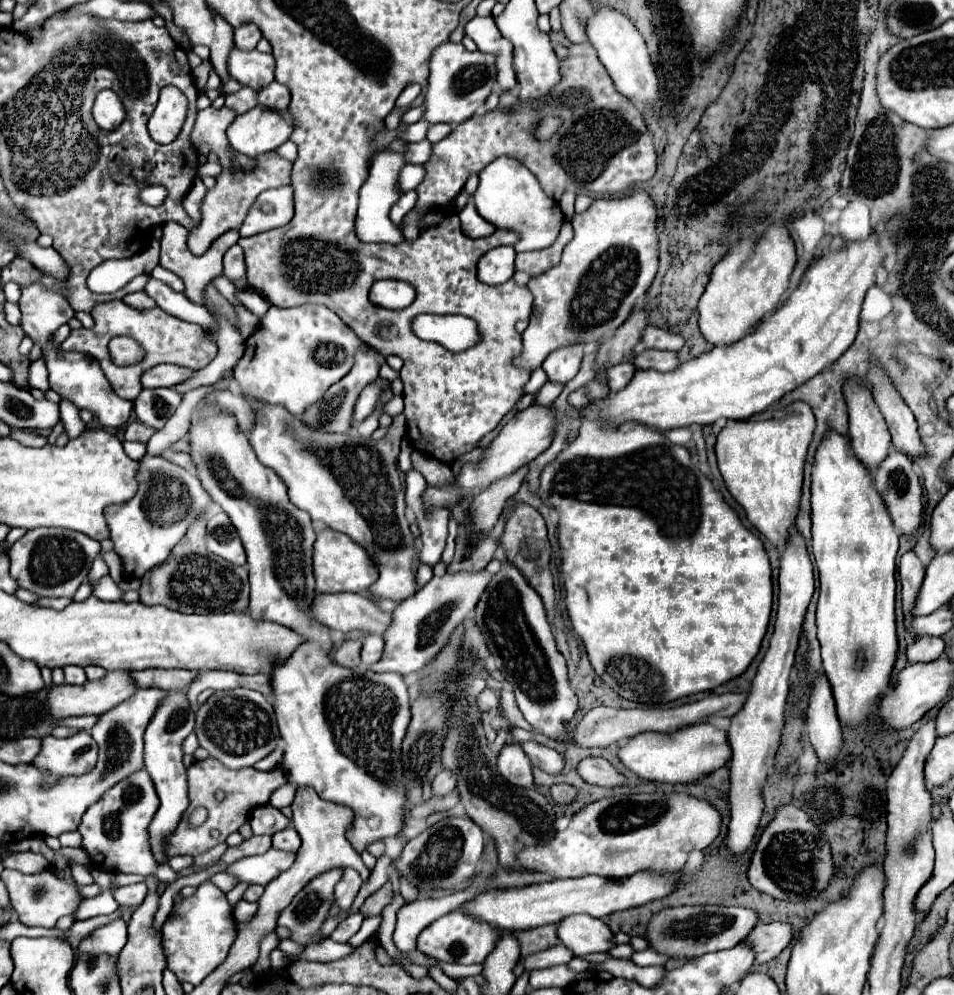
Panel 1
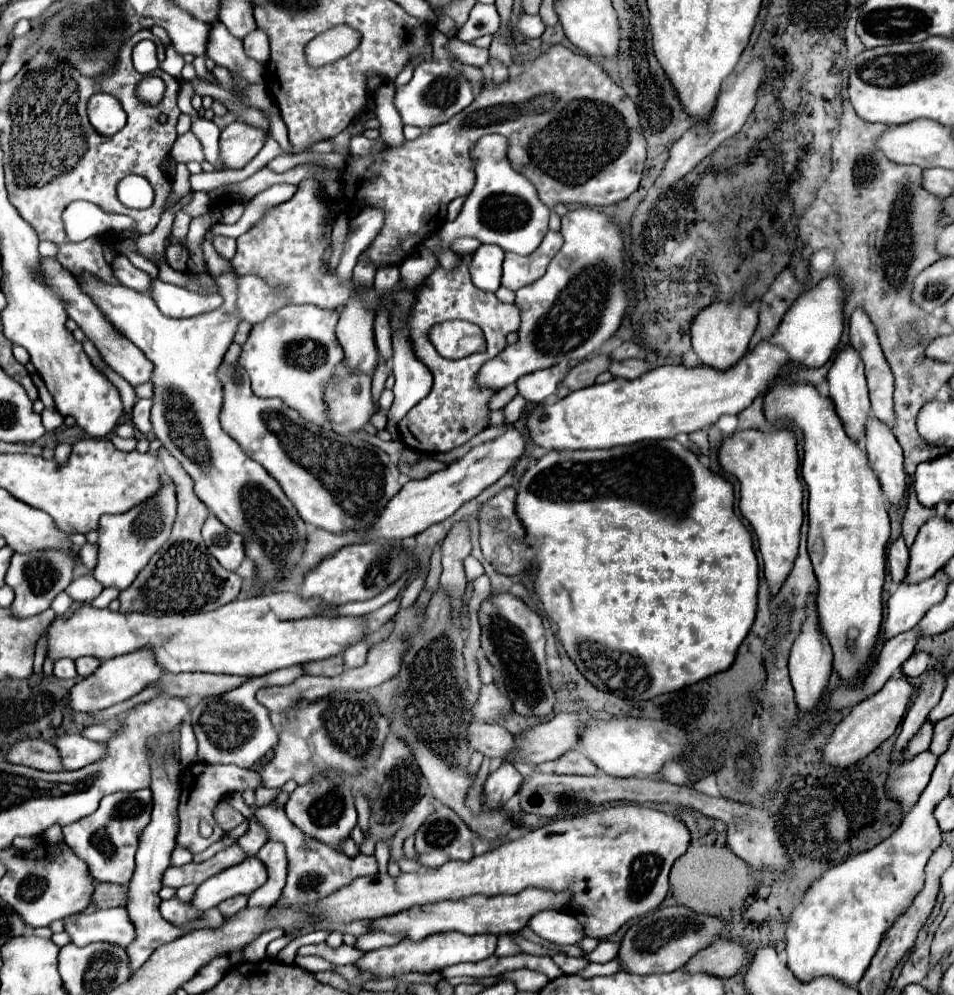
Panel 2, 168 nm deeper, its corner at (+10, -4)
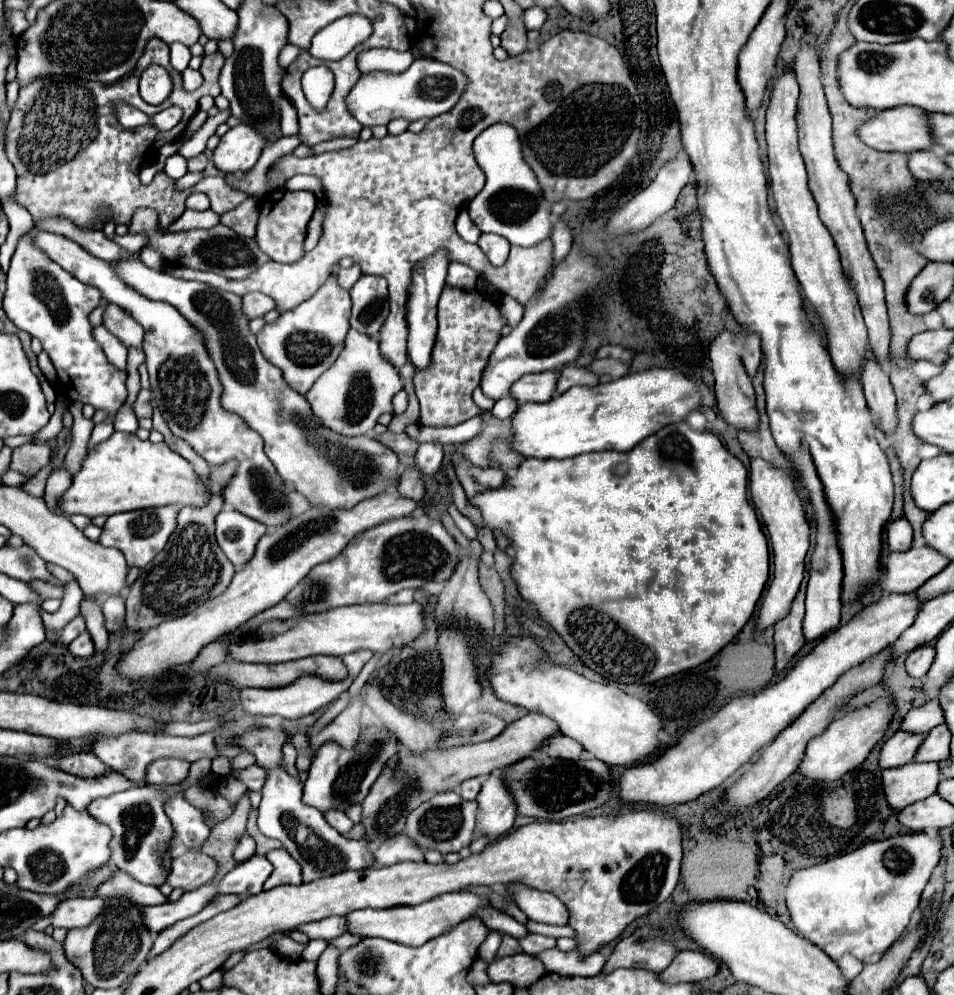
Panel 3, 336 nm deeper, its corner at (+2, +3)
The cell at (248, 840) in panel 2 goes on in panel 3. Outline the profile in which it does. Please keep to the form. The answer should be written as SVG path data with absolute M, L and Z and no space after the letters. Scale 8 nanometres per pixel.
M245 834L245 836L239 840L237 848L233 850L233 858L235 858L237 864L241 864L241 862L249 860L253 854L255 854L255 840L253 840L249 834Z

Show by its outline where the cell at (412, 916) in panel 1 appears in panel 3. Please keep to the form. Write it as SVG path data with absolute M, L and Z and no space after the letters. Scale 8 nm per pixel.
M341 934L341 936L333 938L333 940L329 940L329 946L335 946L335 948L339 948L339 950L345 950L345 948L349 948L349 946L357 944L357 940L361 940L361 938L359 938L359 936L349 936L349 934Z

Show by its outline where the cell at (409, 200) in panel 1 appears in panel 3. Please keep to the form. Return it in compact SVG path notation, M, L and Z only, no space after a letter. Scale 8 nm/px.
M355 264L351 270L343 270L343 268L341 268L341 270L337 272L337 282L339 282L341 288L351 290L353 284L359 280L359 276L361 276L361 270L359 270L357 264Z

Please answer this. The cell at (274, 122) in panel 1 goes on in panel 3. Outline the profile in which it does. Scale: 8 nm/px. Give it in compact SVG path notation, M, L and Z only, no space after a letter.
M239 124L221 136L217 148L213 150L213 164L223 174L247 172L259 160L263 146L265 140L261 140L257 132L253 132L247 124Z

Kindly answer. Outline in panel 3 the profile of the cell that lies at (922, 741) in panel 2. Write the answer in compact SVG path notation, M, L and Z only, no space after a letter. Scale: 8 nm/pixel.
M897 732L895 736L891 736L881 752L879 752L879 768L897 768L897 766L903 766L907 762L913 760L921 740L925 736L913 736L913 734L907 734L907 732Z

